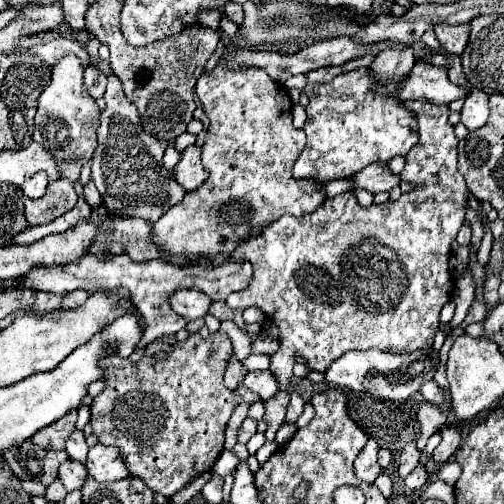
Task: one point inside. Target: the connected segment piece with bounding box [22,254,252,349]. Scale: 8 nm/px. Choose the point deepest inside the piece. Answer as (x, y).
(150, 284)

